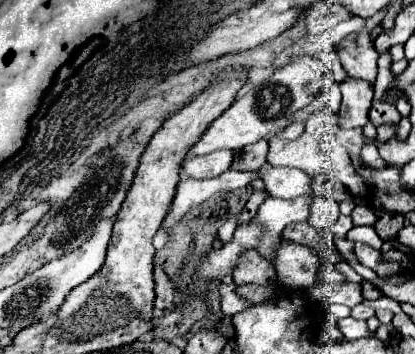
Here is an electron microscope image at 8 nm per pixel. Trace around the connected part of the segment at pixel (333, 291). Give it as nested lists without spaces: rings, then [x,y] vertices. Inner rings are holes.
[[[353,282],[337,284],[337,286],[325,286],[325,290],[321,290],[321,294],[323,294],[321,298],[325,298],[327,302],[339,302],[339,304],[345,304],[349,308],[363,302],[361,284],[353,284]]]

